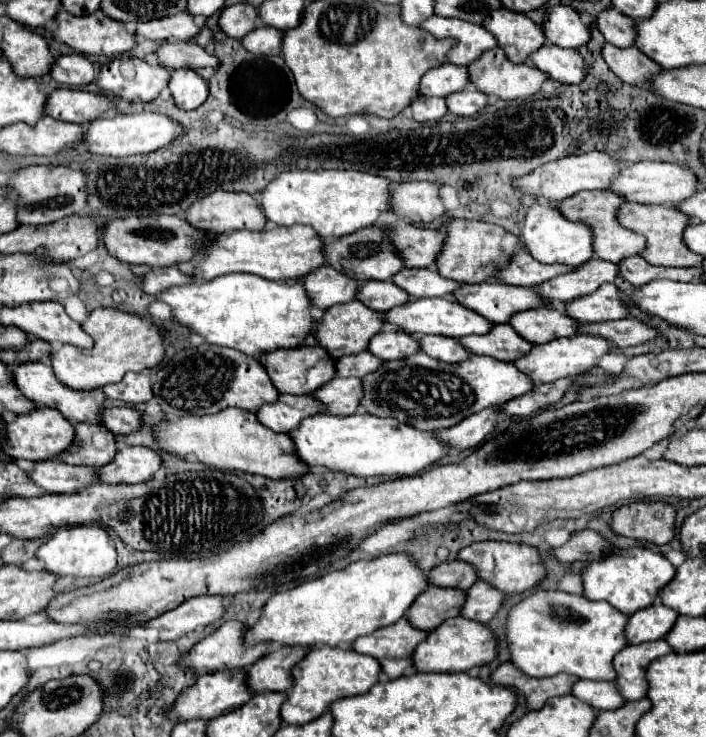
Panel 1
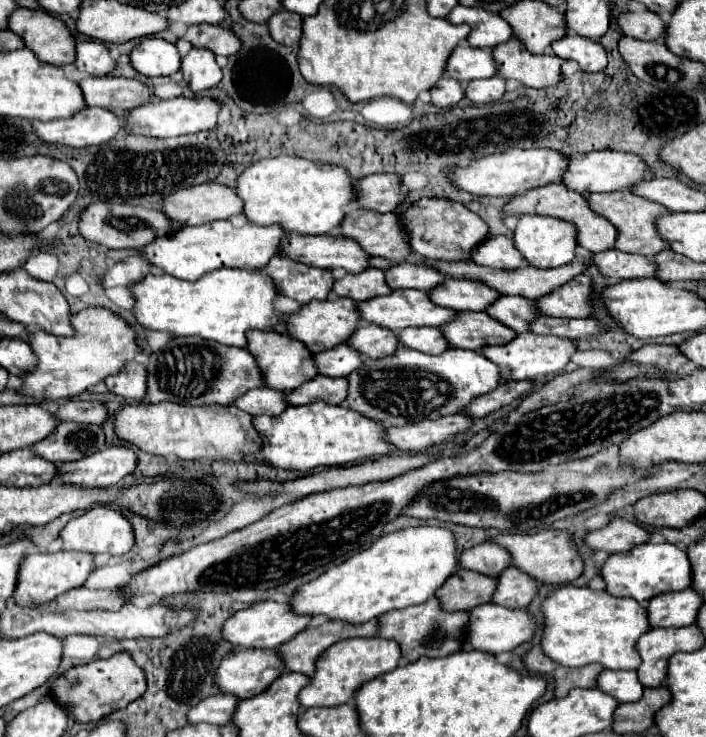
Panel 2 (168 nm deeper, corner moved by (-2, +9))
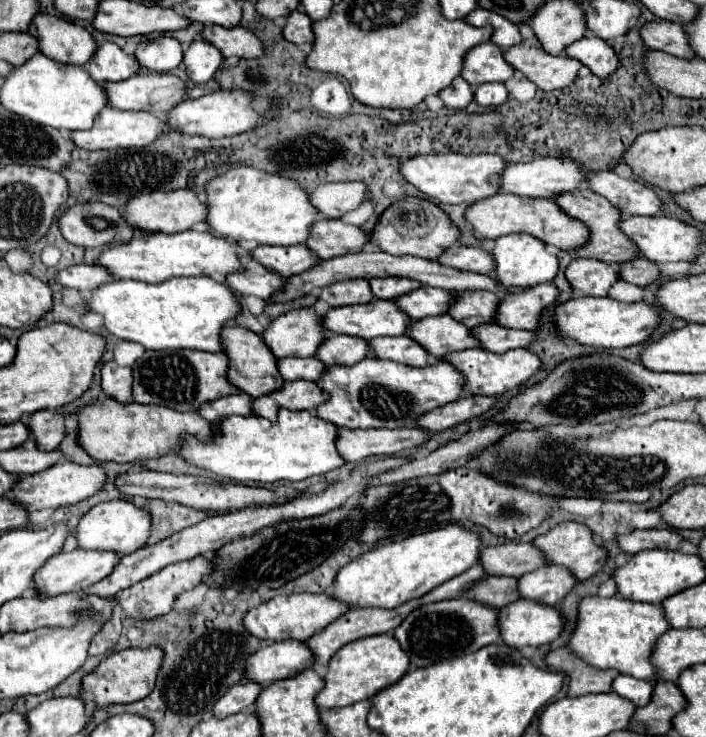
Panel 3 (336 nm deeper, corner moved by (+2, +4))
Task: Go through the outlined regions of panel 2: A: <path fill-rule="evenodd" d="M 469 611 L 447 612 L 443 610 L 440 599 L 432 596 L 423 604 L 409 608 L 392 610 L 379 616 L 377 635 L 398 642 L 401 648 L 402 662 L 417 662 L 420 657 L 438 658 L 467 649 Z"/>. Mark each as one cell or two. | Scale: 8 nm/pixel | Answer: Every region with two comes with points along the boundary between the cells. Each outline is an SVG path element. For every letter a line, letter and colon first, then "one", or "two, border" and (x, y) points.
A: one

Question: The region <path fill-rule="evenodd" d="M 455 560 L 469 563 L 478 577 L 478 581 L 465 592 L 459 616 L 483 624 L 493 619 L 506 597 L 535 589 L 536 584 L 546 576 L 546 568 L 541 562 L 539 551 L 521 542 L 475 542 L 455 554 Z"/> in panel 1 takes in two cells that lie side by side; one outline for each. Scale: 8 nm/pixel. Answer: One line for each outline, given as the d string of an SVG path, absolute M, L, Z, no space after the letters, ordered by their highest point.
M495 540L475 542L455 554L455 560L469 563L474 568L478 580L501 591L505 597L535 589L536 584L546 576L546 568L541 562L539 551L521 542Z
M478 580L466 590L459 616L487 624L499 611L505 599L506 597L501 591L495 590L488 583Z

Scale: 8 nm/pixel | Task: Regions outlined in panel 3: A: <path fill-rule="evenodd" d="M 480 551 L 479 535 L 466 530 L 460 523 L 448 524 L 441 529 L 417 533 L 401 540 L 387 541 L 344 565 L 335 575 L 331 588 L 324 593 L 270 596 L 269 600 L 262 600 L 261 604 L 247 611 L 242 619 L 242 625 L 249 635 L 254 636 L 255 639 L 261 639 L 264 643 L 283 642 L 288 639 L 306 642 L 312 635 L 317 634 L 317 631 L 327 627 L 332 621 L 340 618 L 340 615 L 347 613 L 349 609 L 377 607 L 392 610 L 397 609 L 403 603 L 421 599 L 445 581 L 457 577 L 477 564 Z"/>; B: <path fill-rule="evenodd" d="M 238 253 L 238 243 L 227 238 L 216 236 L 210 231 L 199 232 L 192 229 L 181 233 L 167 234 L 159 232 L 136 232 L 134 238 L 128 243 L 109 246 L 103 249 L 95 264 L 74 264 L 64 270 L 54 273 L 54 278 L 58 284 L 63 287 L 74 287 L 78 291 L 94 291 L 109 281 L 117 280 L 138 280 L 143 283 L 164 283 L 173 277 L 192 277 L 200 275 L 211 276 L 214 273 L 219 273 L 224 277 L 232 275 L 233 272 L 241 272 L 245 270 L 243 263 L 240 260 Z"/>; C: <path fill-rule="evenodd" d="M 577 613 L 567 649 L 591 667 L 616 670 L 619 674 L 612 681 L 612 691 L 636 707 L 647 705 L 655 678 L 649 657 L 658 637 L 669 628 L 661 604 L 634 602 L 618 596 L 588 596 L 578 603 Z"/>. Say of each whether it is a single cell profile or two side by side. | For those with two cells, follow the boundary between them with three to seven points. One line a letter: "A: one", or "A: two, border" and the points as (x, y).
A: two, border (325, 592), (343, 602), (349, 608)
B: two, border (95, 264), (104, 266), (117, 279)
C: two, border (619, 674), (628, 674), (636, 678), (653, 681)

